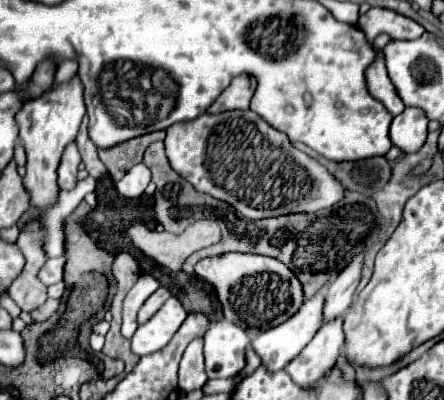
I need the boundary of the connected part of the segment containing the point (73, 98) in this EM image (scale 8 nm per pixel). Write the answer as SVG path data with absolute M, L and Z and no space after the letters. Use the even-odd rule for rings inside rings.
M75 74L69 82L57 84L55 90L43 94L37 100L27 102L21 112L17 114L17 124L21 128L19 138L27 152L27 174L23 184L31 192L31 206L49 206L55 202L59 194L59 186L55 182L55 170L59 166L59 158L63 154L63 146L73 142L81 120L85 116L85 102L83 102L83 84Z

